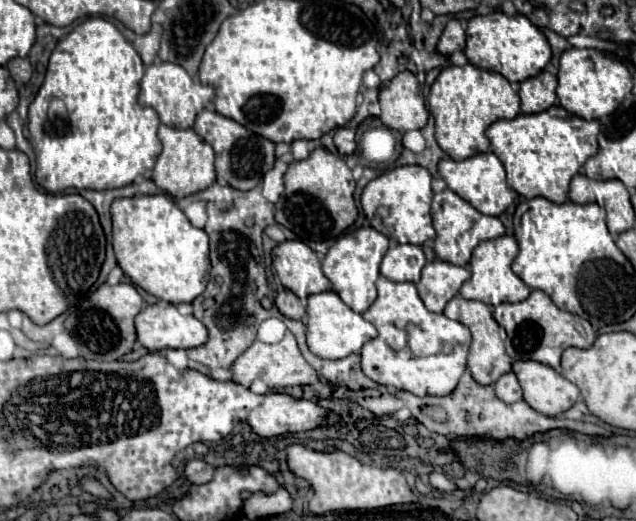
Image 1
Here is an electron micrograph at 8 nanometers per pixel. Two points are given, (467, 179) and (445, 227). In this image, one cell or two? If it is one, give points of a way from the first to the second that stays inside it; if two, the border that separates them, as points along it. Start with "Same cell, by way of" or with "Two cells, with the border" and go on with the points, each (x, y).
Two cells, with the border (448, 188), (454, 190), (454, 193), (465, 198), (466, 201), (469, 201), (470, 205), (473, 205), (474, 209), (477, 209), (480, 213), (500, 217)

